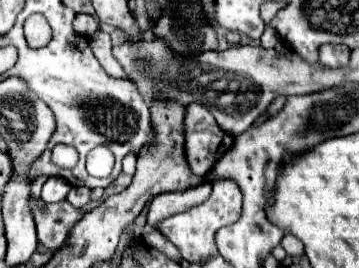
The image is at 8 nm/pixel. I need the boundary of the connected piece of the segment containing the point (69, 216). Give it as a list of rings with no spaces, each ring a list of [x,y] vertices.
[[[32,199],[30,209],[34,213],[38,241],[48,249],[60,249],[60,245],[66,241],[68,231],[82,219],[80,209],[74,209],[68,201],[60,201],[52,205],[46,203],[46,209],[42,211]]]

